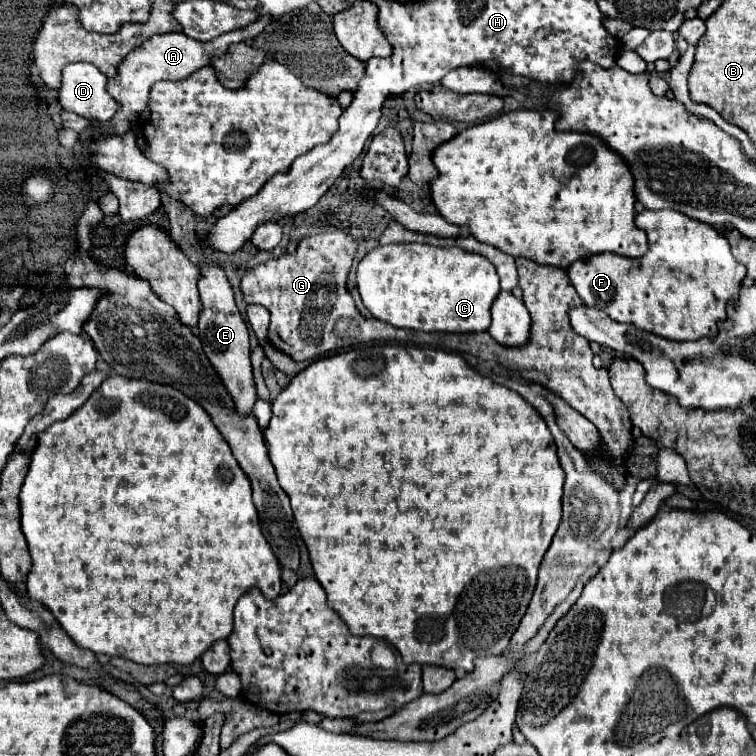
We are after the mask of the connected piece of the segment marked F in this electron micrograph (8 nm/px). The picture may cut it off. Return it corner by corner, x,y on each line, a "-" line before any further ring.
644,209
636,214
635,225
648,237
648,251
640,259
600,253
578,259
566,269
582,303
606,311
618,323
636,325
664,339
698,341
702,337
714,337
718,333
718,323
728,319
726,309
732,299
738,299
738,289
746,275
746,267
732,257
728,239
712,225
694,221
674,209

